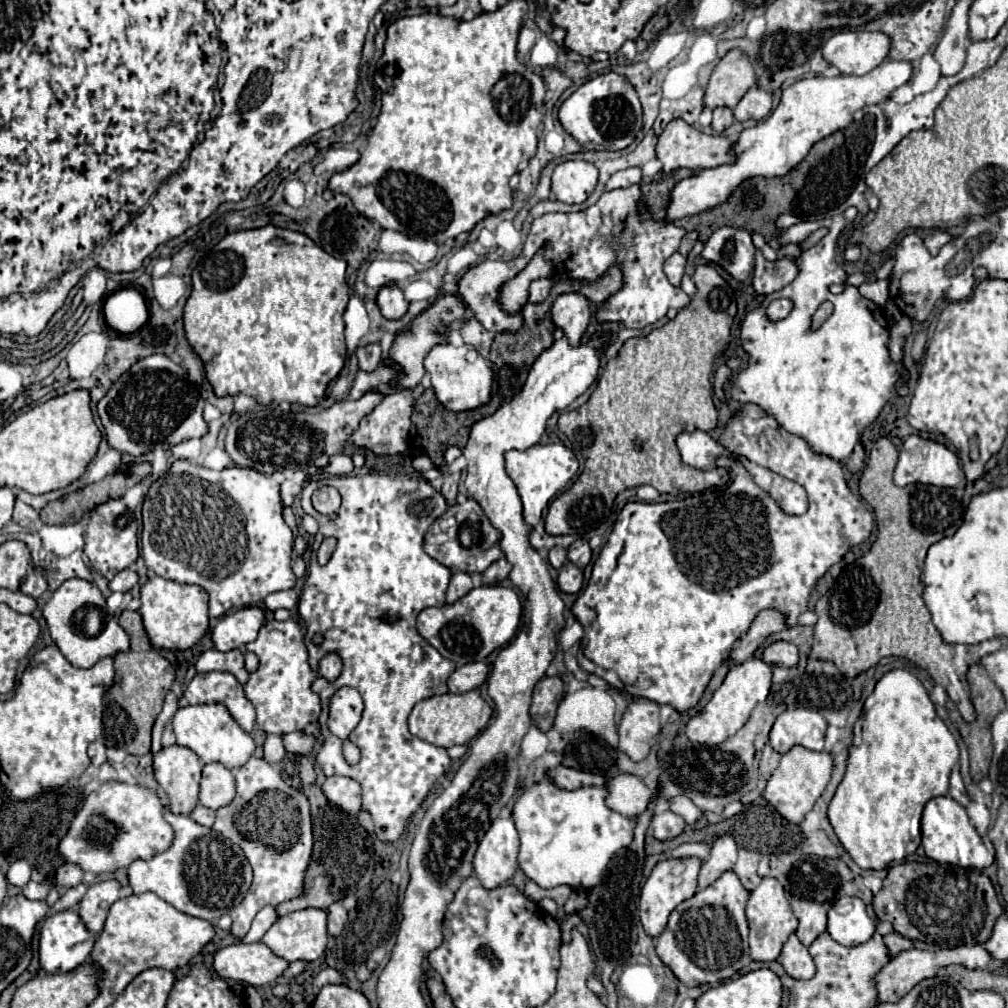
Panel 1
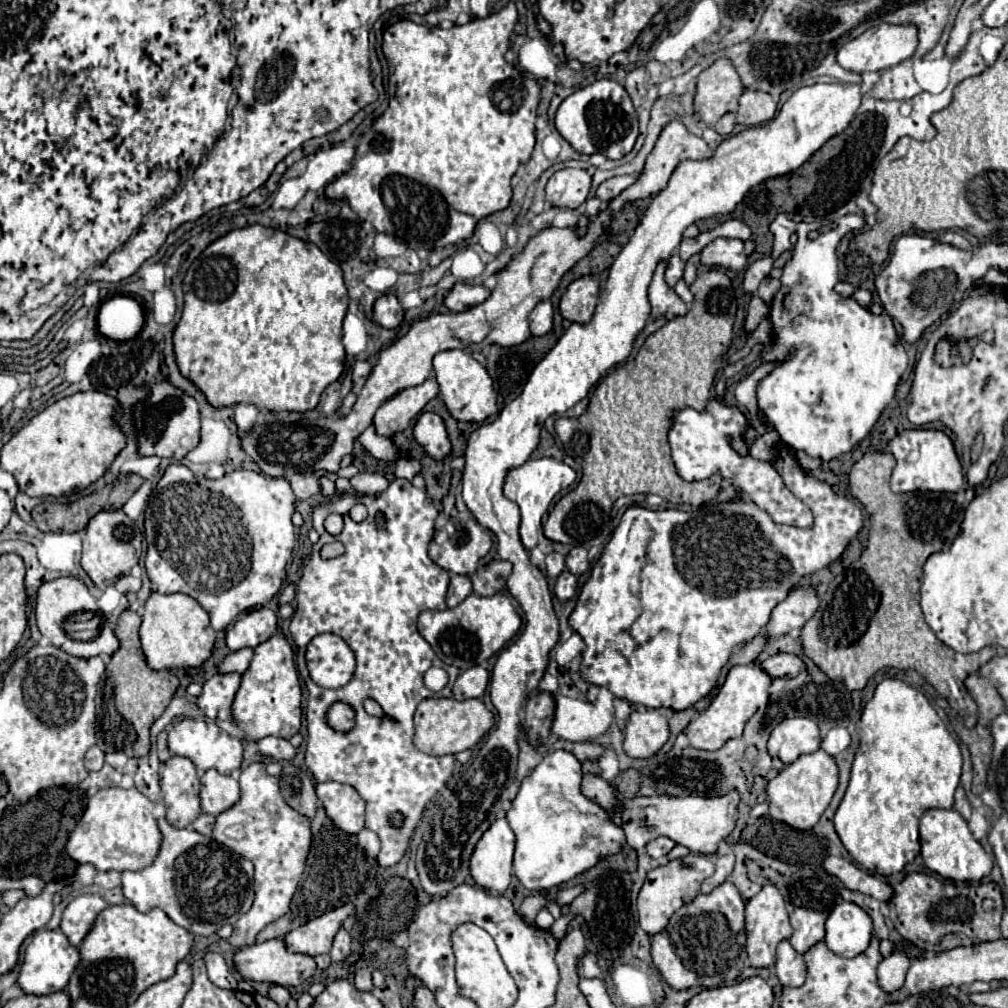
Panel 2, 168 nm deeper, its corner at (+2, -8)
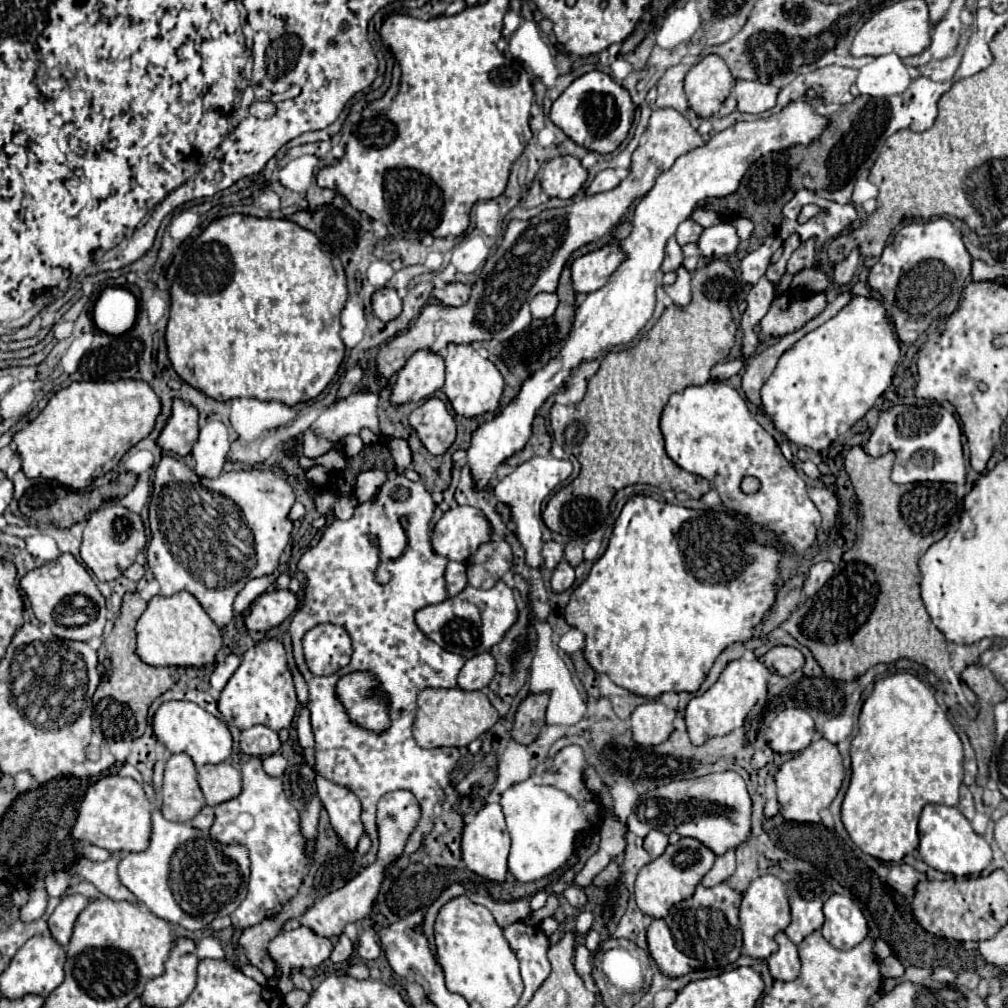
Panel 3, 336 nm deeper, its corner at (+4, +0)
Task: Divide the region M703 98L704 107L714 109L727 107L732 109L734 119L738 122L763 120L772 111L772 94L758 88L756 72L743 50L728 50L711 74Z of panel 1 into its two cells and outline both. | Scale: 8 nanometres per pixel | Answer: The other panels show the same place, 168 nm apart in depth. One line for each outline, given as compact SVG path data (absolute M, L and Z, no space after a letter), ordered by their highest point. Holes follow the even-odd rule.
M728 50L711 74L703 98L704 107L734 109L749 88L758 85L756 72L743 50Z
M758 85L749 88L741 101L732 109L734 119L738 122L763 120L772 111L772 94L765 92Z

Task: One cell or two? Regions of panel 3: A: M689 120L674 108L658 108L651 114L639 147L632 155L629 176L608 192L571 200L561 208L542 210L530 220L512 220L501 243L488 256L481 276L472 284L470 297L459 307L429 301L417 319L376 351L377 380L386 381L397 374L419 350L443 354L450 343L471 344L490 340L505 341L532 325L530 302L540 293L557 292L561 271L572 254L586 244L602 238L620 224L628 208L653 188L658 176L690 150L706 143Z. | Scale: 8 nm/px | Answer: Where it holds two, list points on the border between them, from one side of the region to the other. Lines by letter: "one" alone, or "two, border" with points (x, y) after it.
A: one

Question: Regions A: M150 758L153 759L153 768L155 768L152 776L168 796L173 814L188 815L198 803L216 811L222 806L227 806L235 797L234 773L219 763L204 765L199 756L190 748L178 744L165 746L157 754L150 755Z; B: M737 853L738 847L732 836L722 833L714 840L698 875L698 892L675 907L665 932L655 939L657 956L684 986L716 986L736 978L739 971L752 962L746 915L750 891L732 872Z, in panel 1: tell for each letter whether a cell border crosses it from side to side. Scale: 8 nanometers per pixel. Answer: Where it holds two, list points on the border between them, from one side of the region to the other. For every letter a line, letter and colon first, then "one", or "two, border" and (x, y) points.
A: two, border (204, 765), (201, 768), (198, 802)
B: two, border (731, 871), (725, 871), (709, 885), (698, 889)

